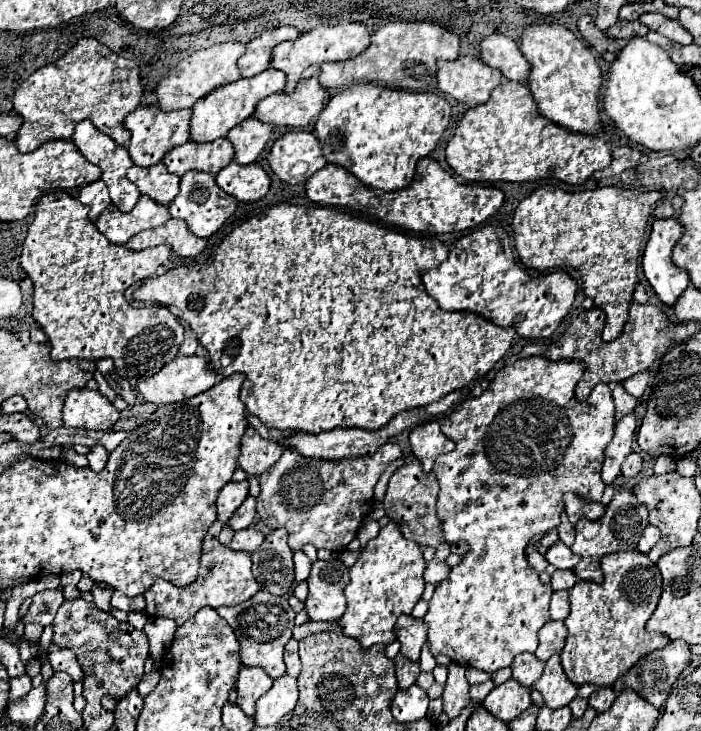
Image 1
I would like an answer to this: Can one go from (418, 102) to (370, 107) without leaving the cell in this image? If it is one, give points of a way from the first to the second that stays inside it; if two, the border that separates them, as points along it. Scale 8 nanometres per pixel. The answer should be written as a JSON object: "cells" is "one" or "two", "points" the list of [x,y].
{"cells":"one","points":[[374,125]]}

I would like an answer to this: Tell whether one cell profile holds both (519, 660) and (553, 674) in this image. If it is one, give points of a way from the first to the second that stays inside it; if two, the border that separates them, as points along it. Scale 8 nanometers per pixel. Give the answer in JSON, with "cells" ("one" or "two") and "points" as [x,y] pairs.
{"cells":"two","points":[[532,687],[533,684],[544,674],[545,662]]}

